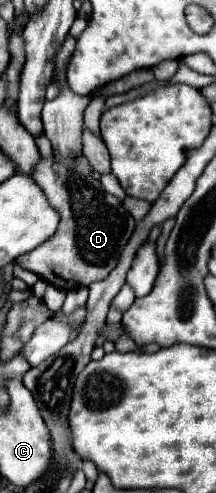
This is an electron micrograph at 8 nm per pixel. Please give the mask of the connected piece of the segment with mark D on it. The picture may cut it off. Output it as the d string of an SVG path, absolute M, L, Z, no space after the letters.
M42 158L40 168L36 168L34 180L44 190L52 208L60 214L60 224L54 236L50 236L34 250L18 256L16 262L24 270L34 272L38 278L50 282L60 290L82 288L90 286L96 280L104 280L114 270L122 248L134 232L134 218L124 210L122 202L108 192L98 192L90 200L90 184L100 182L90 176L86 158L68 162Z

